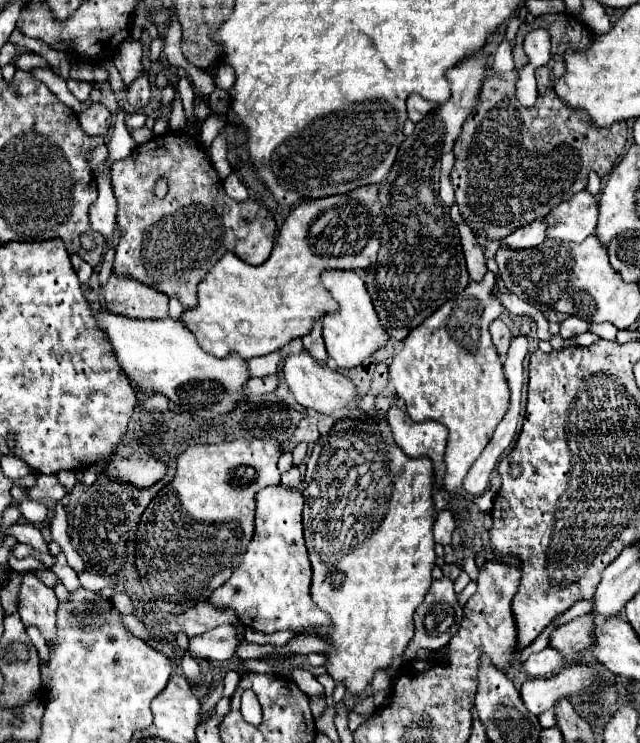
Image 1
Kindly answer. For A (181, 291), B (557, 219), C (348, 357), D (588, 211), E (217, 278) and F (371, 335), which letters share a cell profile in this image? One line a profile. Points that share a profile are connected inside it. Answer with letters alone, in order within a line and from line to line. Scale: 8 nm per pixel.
A
B D
C F
E

